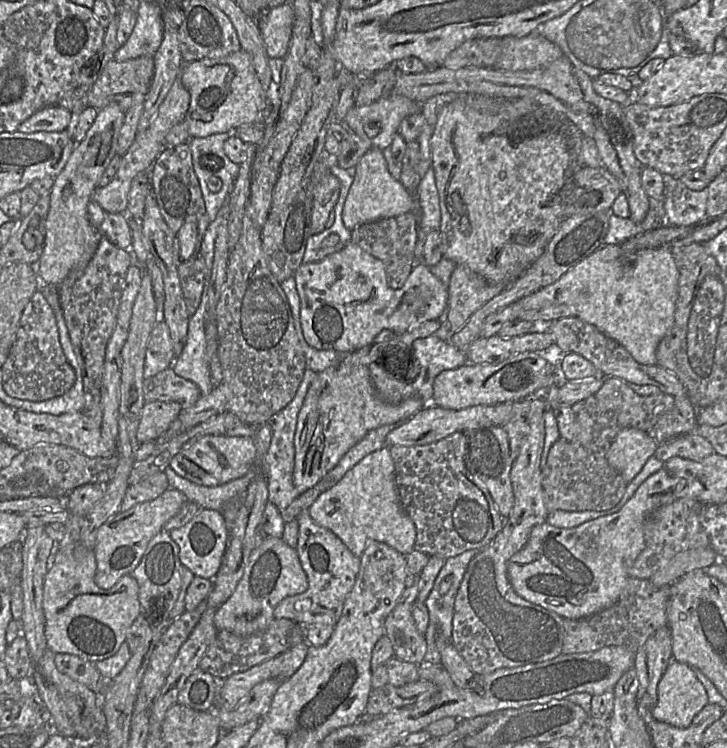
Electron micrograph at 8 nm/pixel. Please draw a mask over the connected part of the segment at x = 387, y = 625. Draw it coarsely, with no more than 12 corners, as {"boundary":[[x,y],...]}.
{"boundary":[[416,584],[384,621],[395,658],[421,664],[428,644],[412,615]]}

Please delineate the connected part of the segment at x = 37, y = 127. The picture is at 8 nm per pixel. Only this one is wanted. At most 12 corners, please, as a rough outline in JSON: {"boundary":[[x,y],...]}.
{"boundary":[[45,107],[22,122],[25,133],[67,130],[72,112]]}

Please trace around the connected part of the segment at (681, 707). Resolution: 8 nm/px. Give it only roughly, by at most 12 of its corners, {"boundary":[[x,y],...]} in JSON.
{"boundary":[[672,661],[651,714],[685,728],[707,704],[696,671]]}

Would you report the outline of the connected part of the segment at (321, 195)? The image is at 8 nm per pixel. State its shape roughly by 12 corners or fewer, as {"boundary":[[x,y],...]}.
{"boundary":[[325,173],[314,189],[314,234],[334,223],[340,181]]}

